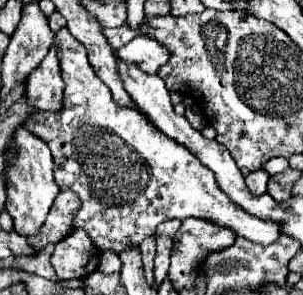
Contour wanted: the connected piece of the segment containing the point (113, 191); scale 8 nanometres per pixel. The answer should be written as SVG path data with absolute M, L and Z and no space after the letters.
M62 28L62 30L56 34L56 40L60 42L62 76L64 76L64 82L66 82L66 88L64 88L64 106L62 106L60 110L56 110L56 112L34 112L34 114L24 122L24 126L26 126L26 130L30 130L34 136L38 136L40 140L44 140L44 142L48 144L48 148L52 150L52 156L54 156L54 178L56 178L56 182L60 184L60 190L72 190L74 194L78 194L78 198L80 198L80 202L82 202L82 206L80 206L80 210L74 214L72 222L74 222L76 228L82 228L82 230L88 232L88 236L92 238L92 242L94 242L94 246L96 246L98 250L102 250L102 252L104 252L104 250L112 250L112 252L120 254L120 252L128 250L130 246L138 246L138 244L142 244L146 238L154 236L154 230L156 230L156 226L158 226L160 222L166 222L166 220L172 220L172 218L186 220L186 218L190 218L190 216L194 216L194 218L208 218L208 220L216 222L218 226L228 226L228 228L232 228L238 236L244 236L244 238L248 238L248 240L252 240L252 242L256 242L256 244L262 244L262 246L274 242L274 240L280 236L280 226L278 226L276 222L258 220L256 216L250 216L250 214L244 212L238 204L234 204L234 202L220 190L220 186L218 186L214 174L212 174L206 166L202 166L200 160L198 160L188 148L184 148L182 144L178 144L178 142L174 142L172 138L168 138L166 134L162 134L162 130L158 130L152 122L148 122L148 118L146 118L142 112L138 112L138 110L134 110L134 108L128 108L128 106L120 106L120 104L112 98L112 92L108 90L108 86L94 74L94 68L92 68L90 62L88 62L88 52L86 52L86 48L82 46L82 42L78 42L66 28Z

